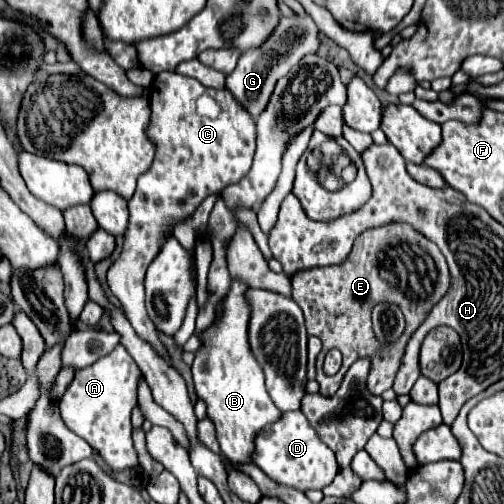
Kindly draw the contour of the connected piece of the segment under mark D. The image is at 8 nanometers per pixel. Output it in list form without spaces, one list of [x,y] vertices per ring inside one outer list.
[[[285,411],[275,423],[263,427],[255,437],[255,453],[251,453],[251,461],[275,483],[295,487],[299,491],[323,489],[337,475],[335,453],[319,439],[301,411]]]

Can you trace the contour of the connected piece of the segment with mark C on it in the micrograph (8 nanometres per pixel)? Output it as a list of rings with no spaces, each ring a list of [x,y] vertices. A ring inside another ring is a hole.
[[[173,71],[155,75],[151,83],[149,103],[151,103],[151,123],[147,127],[147,137],[157,145],[155,149],[157,153],[149,171],[139,177],[135,195],[127,201],[129,225],[123,235],[123,251],[107,271],[107,285],[111,293],[119,299],[133,329],[167,359],[165,347],[159,341],[159,333],[145,311],[145,291],[143,291],[145,271],[149,263],[155,259],[155,255],[161,251],[163,243],[173,235],[173,227],[177,223],[187,221],[205,197],[209,197],[215,191],[221,191],[227,185],[237,183],[239,179],[243,179],[243,175],[247,175],[255,155],[255,121],[247,111],[243,111],[243,107],[233,99],[229,91],[203,87],[199,81],[177,75]]]

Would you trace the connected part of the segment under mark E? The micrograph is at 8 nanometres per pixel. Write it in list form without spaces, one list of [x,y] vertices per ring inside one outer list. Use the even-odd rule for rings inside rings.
[[[389,223],[383,227],[367,229],[367,231],[363,231],[363,235],[359,235],[359,239],[355,239],[353,249],[343,263],[297,271],[295,277],[289,277],[291,297],[299,303],[299,307],[305,313],[307,333],[319,337],[323,343],[323,349],[317,357],[317,377],[315,377],[319,383],[321,395],[327,395],[327,397],[335,395],[343,381],[343,375],[349,371],[349,367],[355,363],[355,359],[361,359],[361,357],[371,359],[371,371],[367,375],[367,389],[373,395],[381,395],[383,391],[391,389],[395,373],[397,373],[401,357],[403,357],[403,349],[405,349],[411,333],[423,323],[423,319],[427,317],[431,307],[447,293],[449,269],[447,269],[445,257],[439,249],[437,249],[437,253],[433,253],[435,249],[429,249],[427,245],[423,247],[423,251],[425,251],[423,257],[431,257],[427,261],[431,267],[431,277],[417,279],[417,273],[413,271],[411,265],[419,263],[417,261],[417,257],[421,255],[419,247],[417,247],[417,253],[411,255],[415,259],[409,259],[399,249],[399,245],[403,241],[407,241],[407,239],[403,239],[403,237],[407,237],[407,233],[405,233],[407,229],[413,229],[413,227],[403,225],[403,223]],[[379,301],[391,301],[391,303],[399,305],[405,315],[403,335],[395,343],[385,345],[385,347],[375,339],[375,333],[371,329],[371,309]],[[329,349],[339,349],[343,355],[343,367],[333,377],[327,377],[323,373],[323,359]]]

